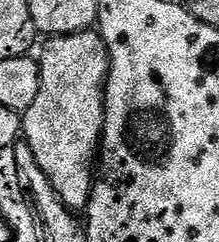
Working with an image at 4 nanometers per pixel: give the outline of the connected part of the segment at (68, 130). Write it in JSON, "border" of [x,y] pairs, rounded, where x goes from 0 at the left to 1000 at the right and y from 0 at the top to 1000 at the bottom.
{"border":[[[443,124],[237,149],[205,178],[210,202],[196,207],[192,231],[183,227],[183,388],[164,388],[164,421],[146,421],[146,438],[128,438],[100,479],[100,562],[164,653],[178,707],[210,723],[210,744],[274,818],[283,847],[356,884],[402,851],[429,781],[438,682],[457,661],[502,227],[461,132]]]}

